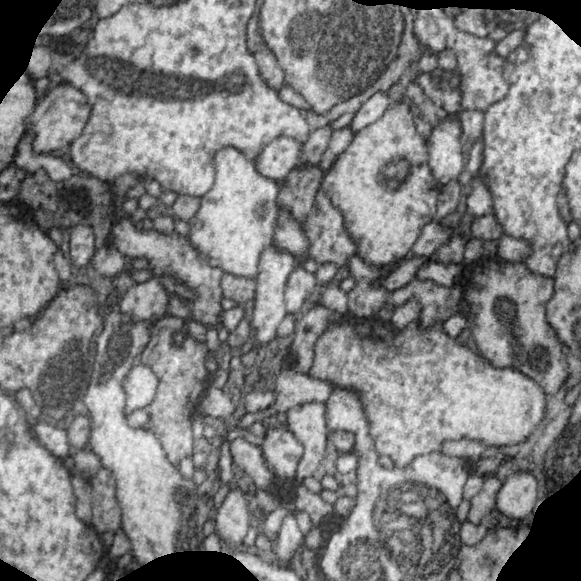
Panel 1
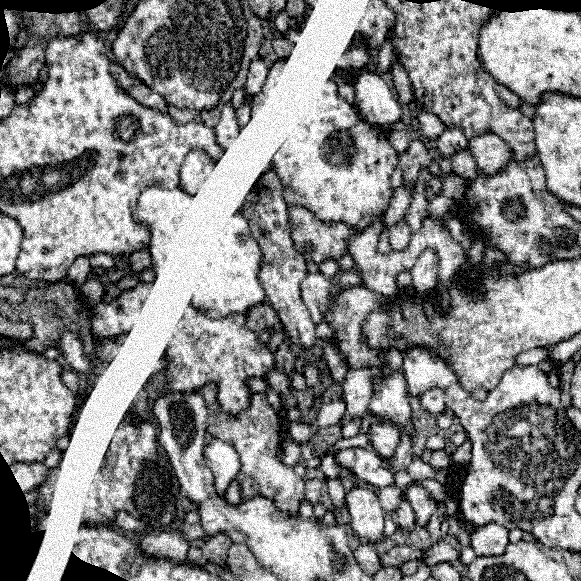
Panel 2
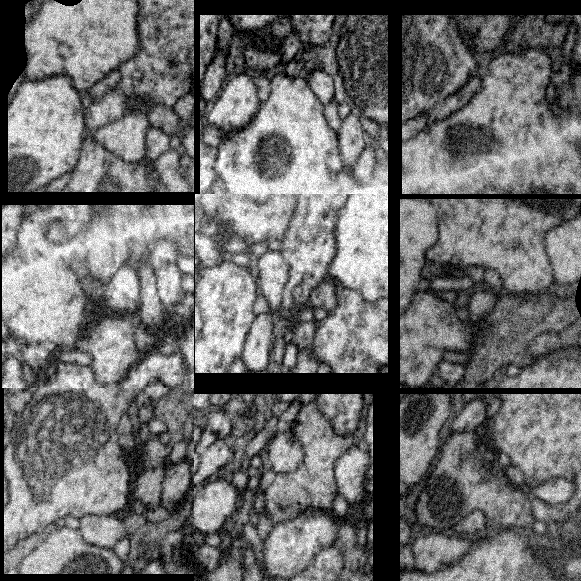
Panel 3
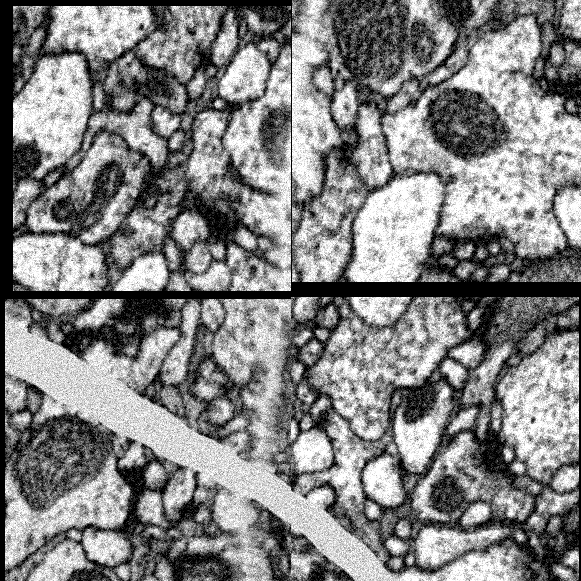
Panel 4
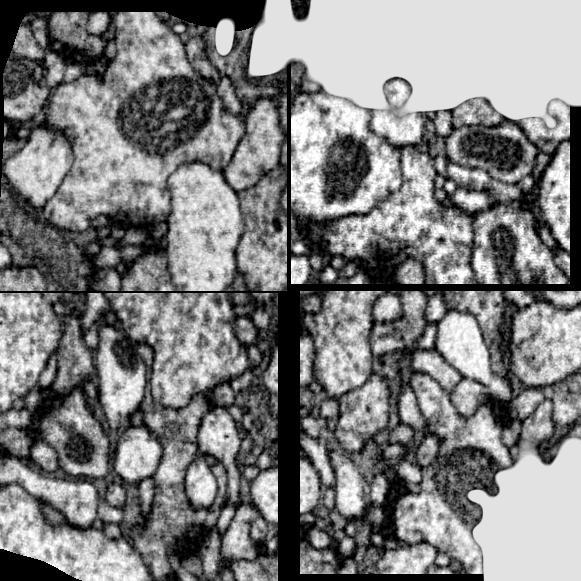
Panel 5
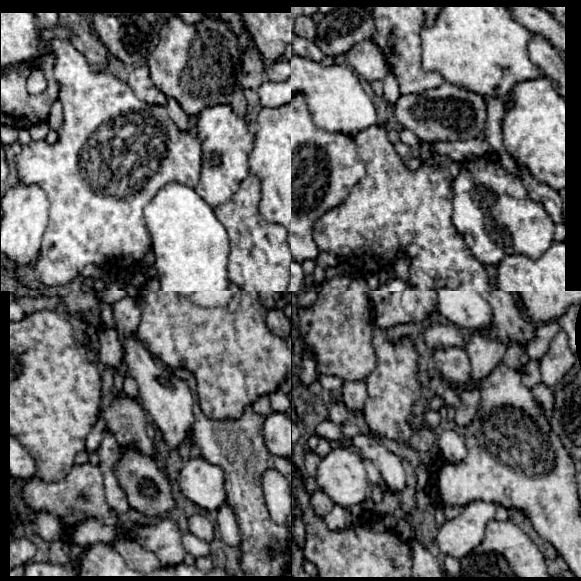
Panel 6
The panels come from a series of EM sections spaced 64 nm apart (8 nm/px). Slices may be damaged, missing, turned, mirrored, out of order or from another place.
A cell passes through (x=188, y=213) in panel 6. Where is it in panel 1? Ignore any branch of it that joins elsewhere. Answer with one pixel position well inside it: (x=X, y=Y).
(x=235, y=224)

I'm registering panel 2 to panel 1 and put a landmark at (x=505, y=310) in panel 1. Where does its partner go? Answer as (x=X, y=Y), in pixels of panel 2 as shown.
(x=514, y=214)

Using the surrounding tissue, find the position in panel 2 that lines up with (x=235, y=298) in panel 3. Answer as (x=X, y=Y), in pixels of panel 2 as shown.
(x=355, y=318)

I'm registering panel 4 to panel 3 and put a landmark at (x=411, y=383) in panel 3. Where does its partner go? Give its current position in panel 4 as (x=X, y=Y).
(x=409, y=385)

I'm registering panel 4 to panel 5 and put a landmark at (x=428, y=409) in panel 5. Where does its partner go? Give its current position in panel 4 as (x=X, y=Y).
(x=150, y=362)

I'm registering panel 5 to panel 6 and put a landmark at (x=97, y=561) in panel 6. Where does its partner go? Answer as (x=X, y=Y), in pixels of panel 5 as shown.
(x=9, y=507)

